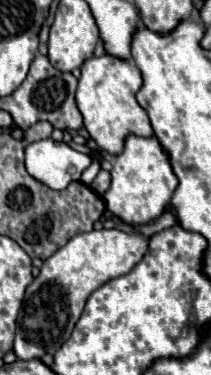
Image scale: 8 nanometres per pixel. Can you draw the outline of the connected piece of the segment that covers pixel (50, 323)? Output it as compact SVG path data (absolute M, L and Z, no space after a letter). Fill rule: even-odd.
M100 229L72 237L44 261L40 275L26 289L26 299L16 321L16 357L40 359L44 355L54 355L70 337L90 293L102 287L106 281L126 275L144 257L146 249L148 239L140 233Z

